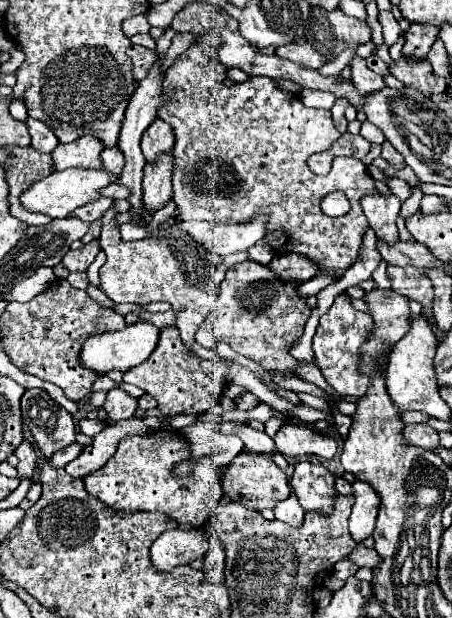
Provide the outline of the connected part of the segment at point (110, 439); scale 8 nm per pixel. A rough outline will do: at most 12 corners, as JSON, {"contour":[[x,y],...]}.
{"contour":[[142,418],[106,426],[76,460],[72,478],[102,468],[124,436],[148,432]]}

